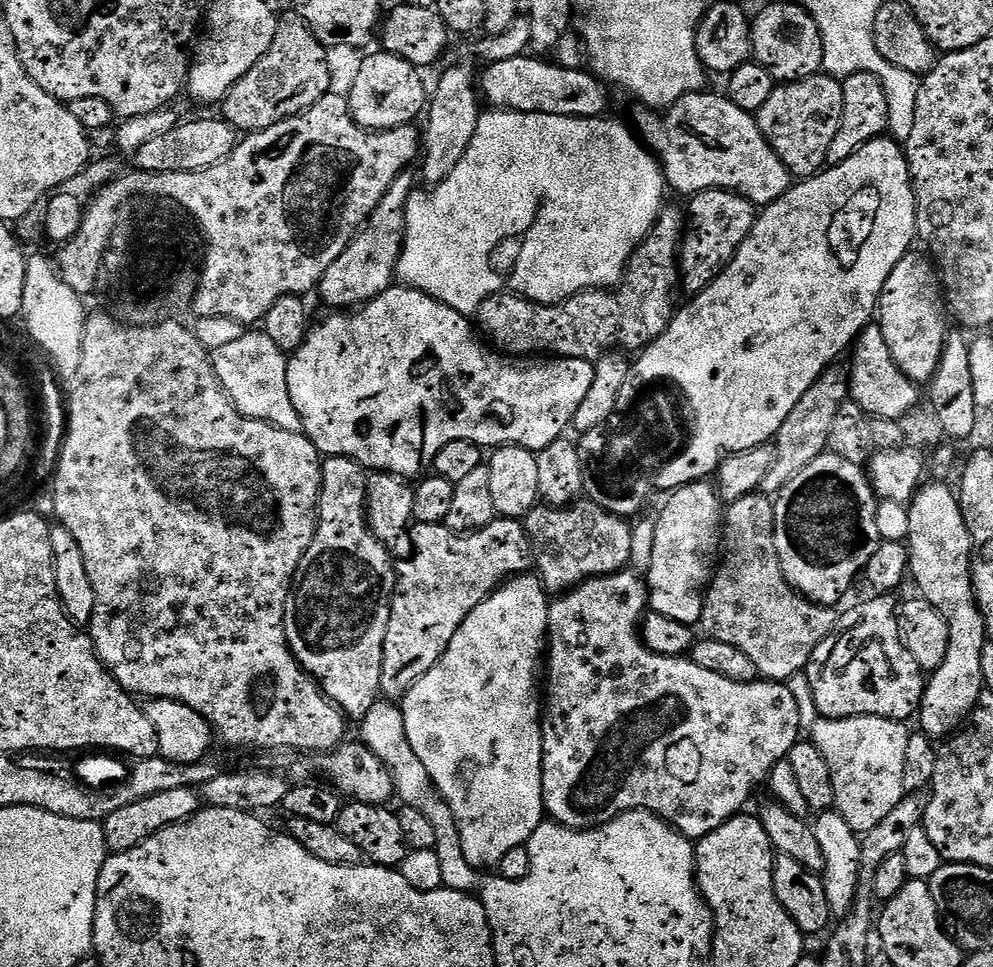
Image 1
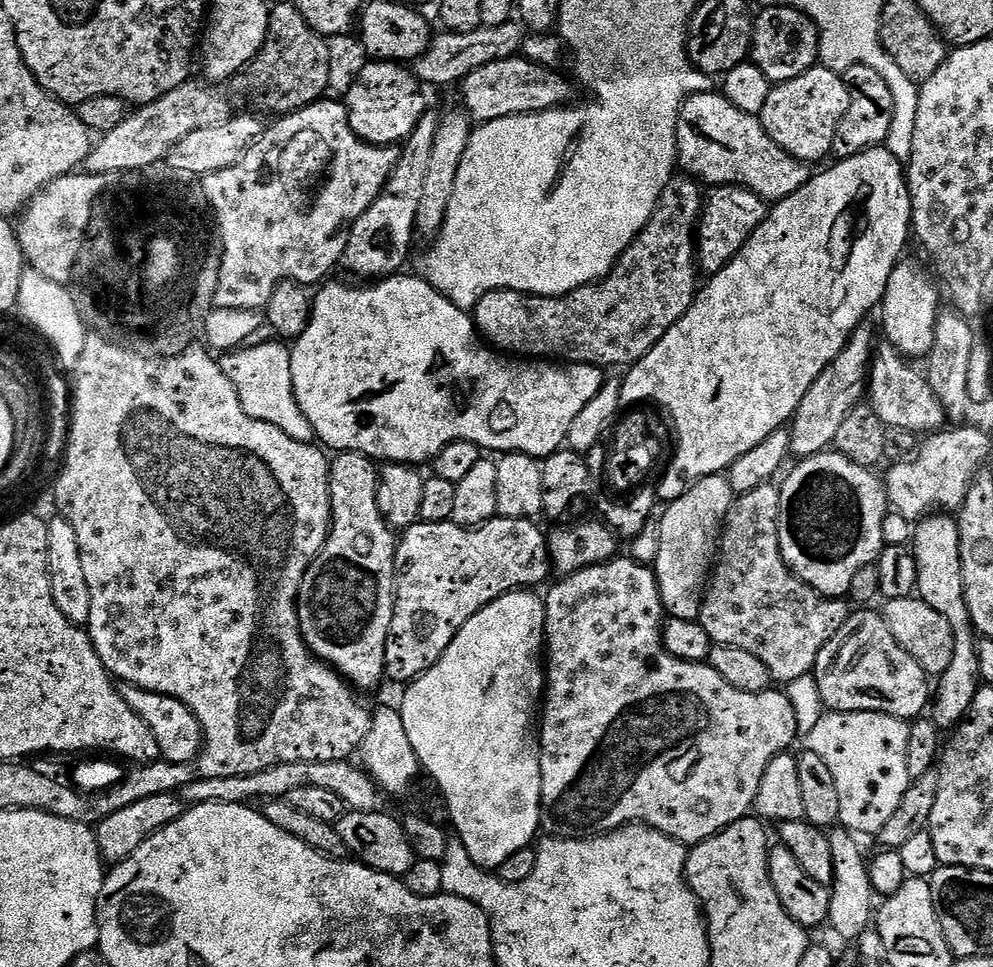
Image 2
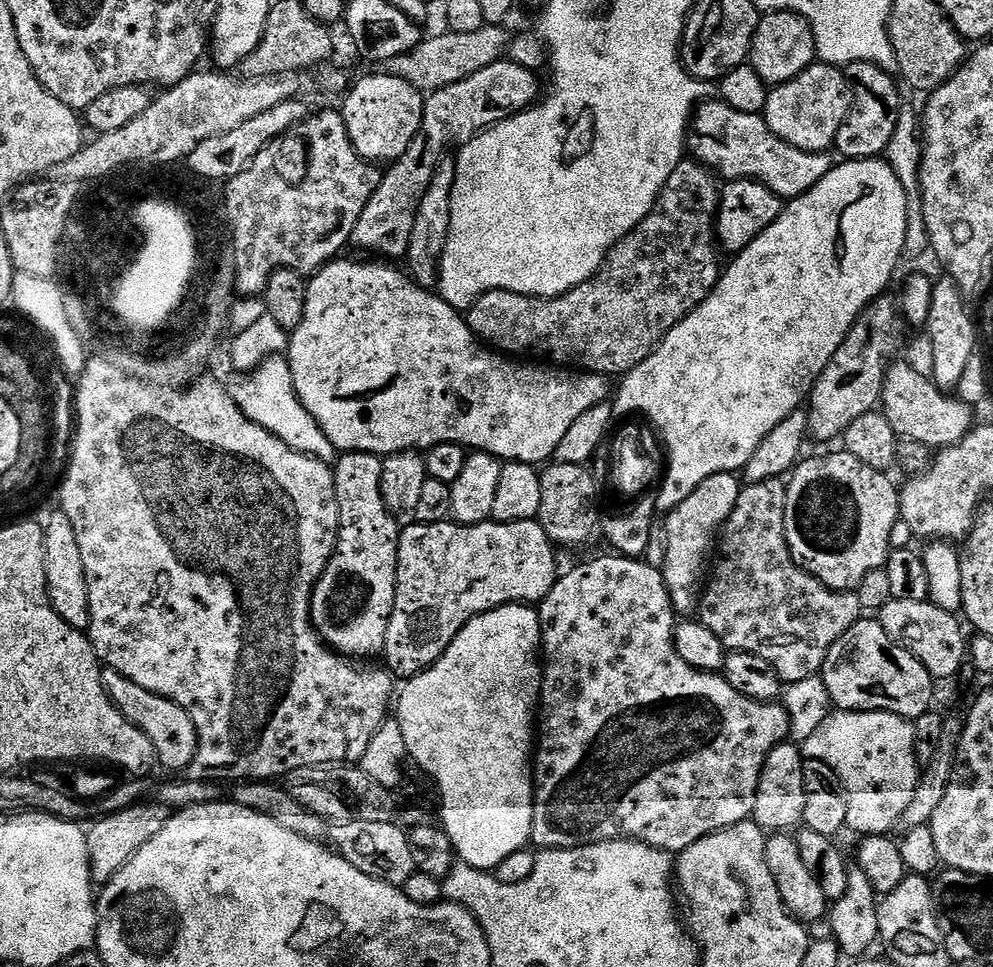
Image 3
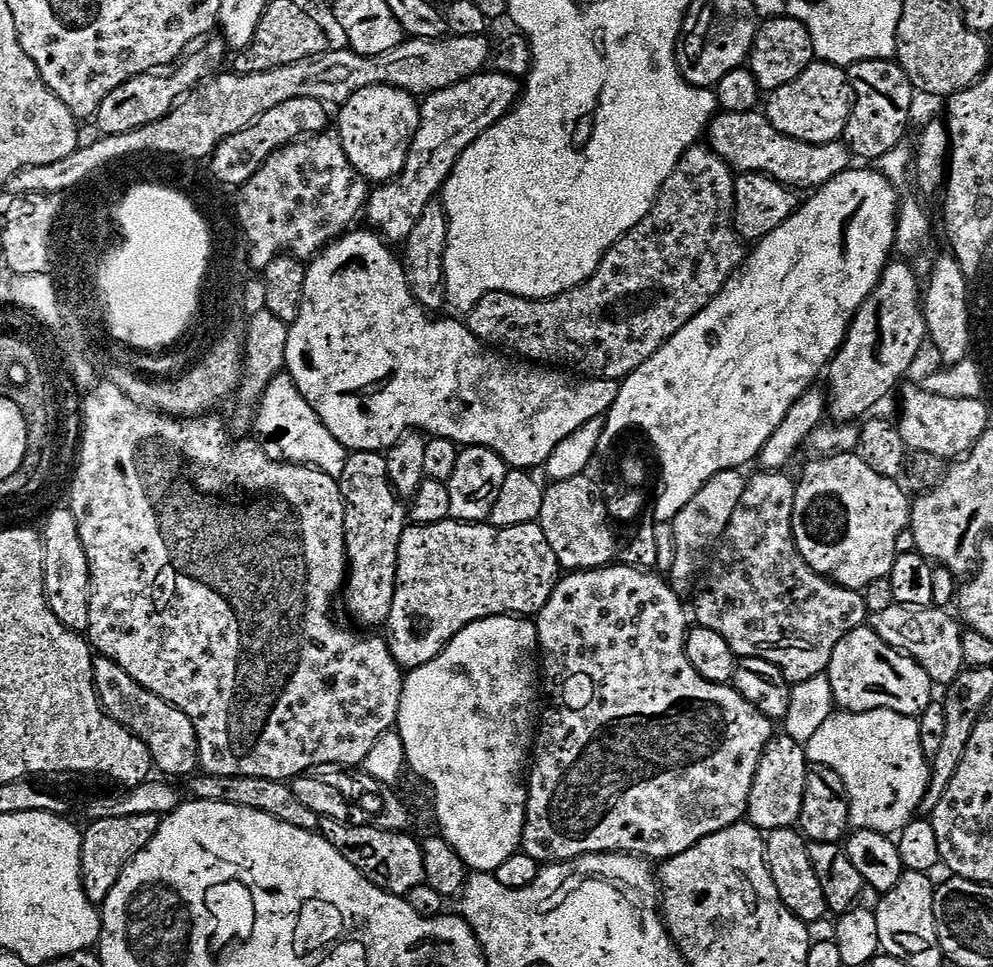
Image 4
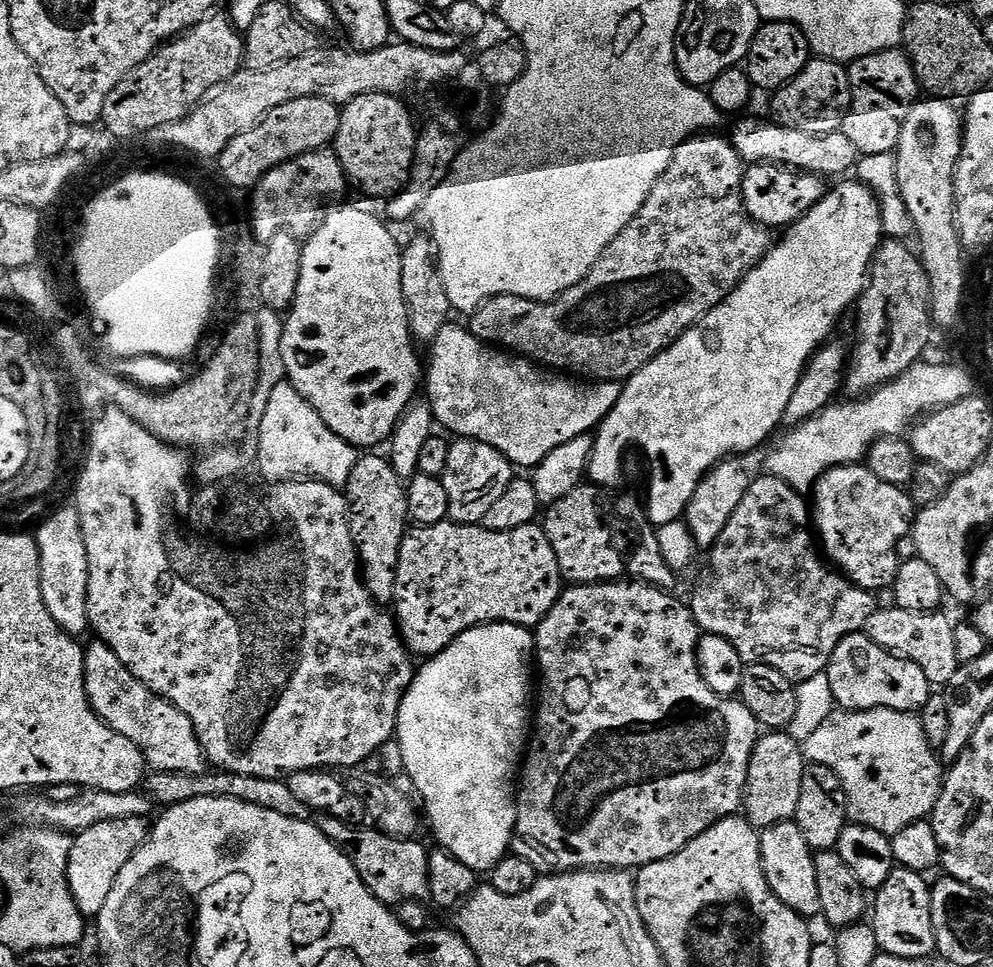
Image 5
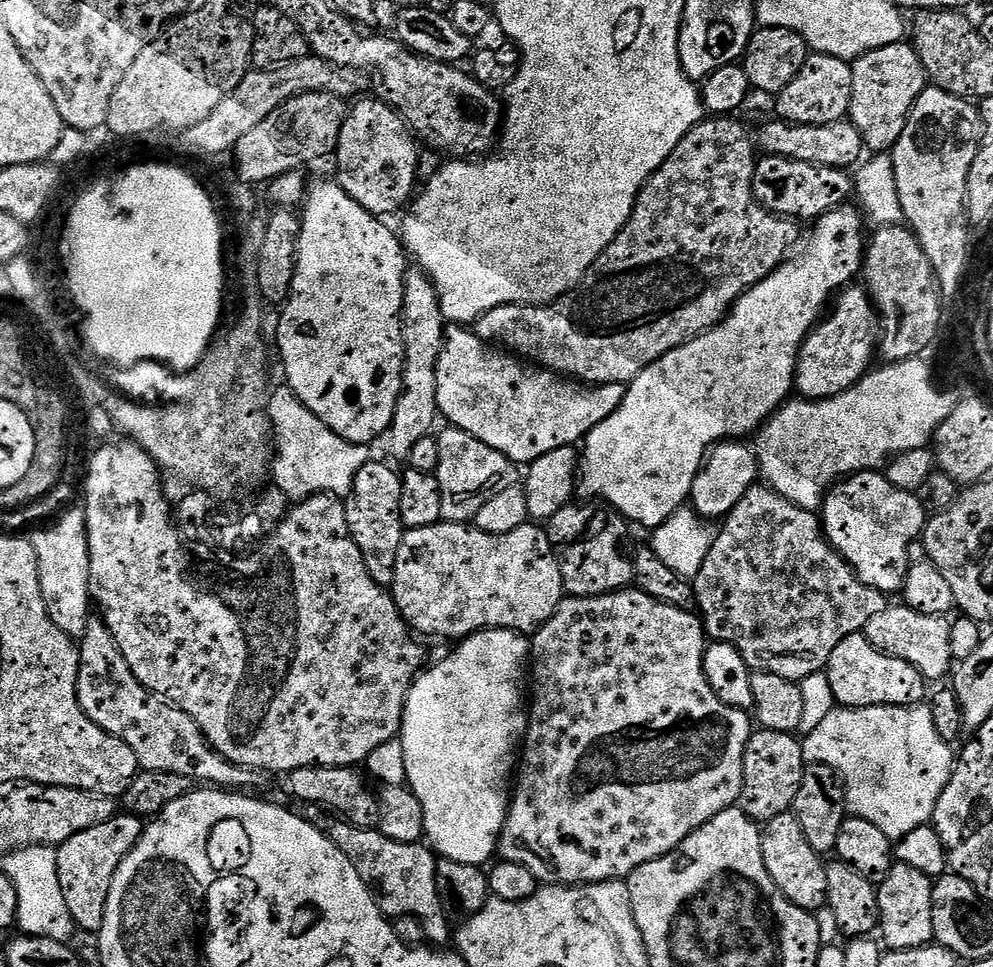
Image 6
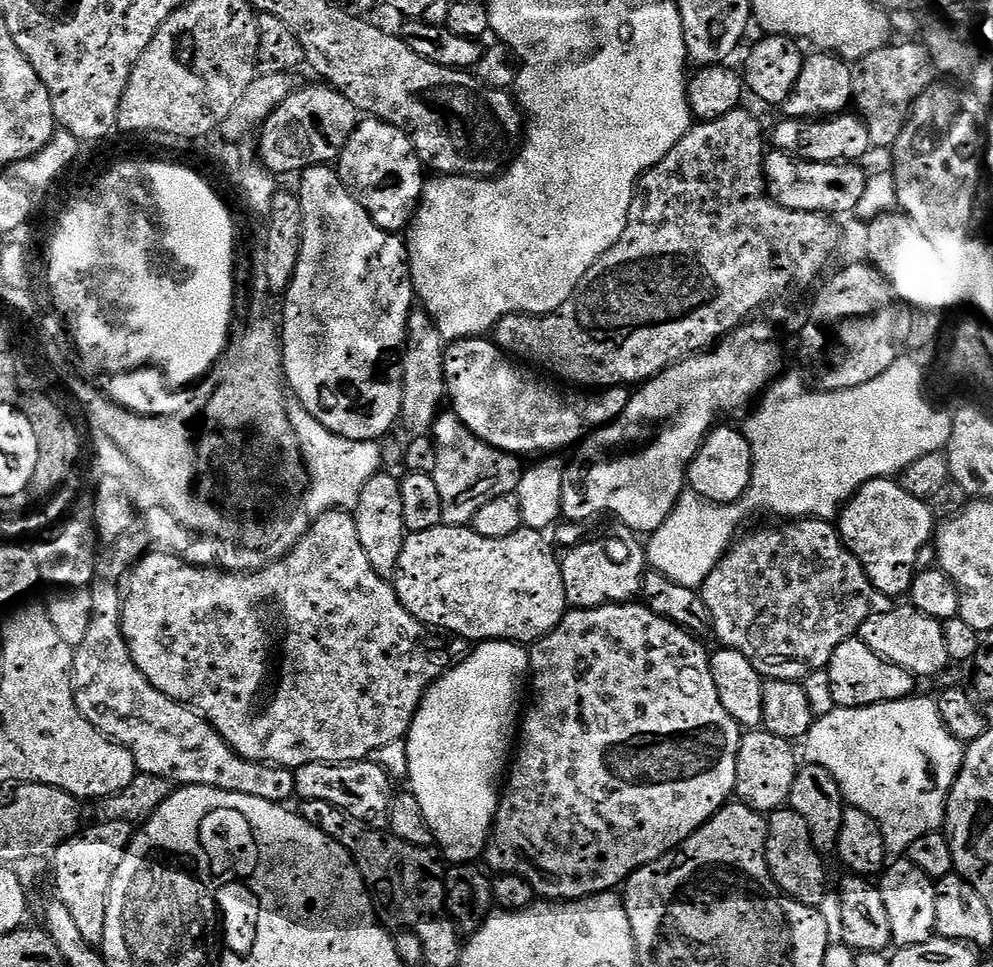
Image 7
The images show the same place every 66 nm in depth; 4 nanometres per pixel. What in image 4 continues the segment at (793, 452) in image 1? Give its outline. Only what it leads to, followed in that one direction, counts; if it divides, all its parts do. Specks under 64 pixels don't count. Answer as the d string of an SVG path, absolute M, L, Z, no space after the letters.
M900 258L893 259L885 266L884 273L878 282L878 286L874 286L874 290L866 298L866 302L862 302L862 306L858 310L858 314L854 317L854 319L852 319L852 325L850 325L848 328L848 337L844 340L843 346L841 346L841 348L836 351L835 356L832 358L832 363L829 364L826 369L826 380L828 376L828 388L826 387L826 412L827 415L831 417L831 419L832 416L834 419L836 419L833 421L835 421L837 425L848 426L853 423L851 420L857 419L856 421L859 421L861 418L867 417L869 413L871 413L868 411L870 411L871 408L875 406L875 404L882 403L883 400L886 399L896 387L896 391L901 387L902 381L905 379L903 376L911 370L912 363L914 363L915 360L919 358L920 351L923 350L924 344L926 348L926 341L928 340L928 323L924 317L924 309L922 307L922 280L919 280L919 278L916 277L916 272L914 269L912 269L912 267L913 265L911 263L905 262Z

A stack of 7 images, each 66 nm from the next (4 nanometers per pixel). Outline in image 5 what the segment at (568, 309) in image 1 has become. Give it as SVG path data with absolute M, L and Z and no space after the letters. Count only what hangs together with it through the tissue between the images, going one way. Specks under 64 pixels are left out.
M697 134L689 136L687 140L681 142L678 150L674 150L674 158L670 162L666 174L662 174L662 178L658 178L658 182L654 182L654 190L650 190L650 198L646 198L642 210L638 210L638 214L629 222L626 230L622 230L622 234L618 234L618 238L614 238L614 242L610 242L610 246L606 246L606 250L598 258L598 262L594 262L594 266L588 271L586 278L582 278L580 284L576 284L552 300L527 300L517 296L490 298L471 313L469 320L472 321L467 321L466 324L468 331L473 332L484 344L530 360L537 366L567 374L572 378L591 378L593 381L626 382L635 372L642 370L642 366L646 366L655 356L665 352L683 332L690 330L702 317L710 314L710 310L714 310L714 306L723 302L740 285L747 272L760 264L760 259L768 253L768 249L774 243L773 233L762 227L761 224L756 224L754 218L750 218L744 205L742 182L746 165L743 158L738 154L738 150L734 150L731 139L727 135L712 135L716 134Z

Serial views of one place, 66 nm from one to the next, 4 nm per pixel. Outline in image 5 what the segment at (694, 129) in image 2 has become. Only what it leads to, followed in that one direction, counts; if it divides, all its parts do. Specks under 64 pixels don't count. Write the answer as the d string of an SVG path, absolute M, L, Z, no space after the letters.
M740 120L736 124L736 129L730 132L730 139L734 150L738 150L738 154L743 158L745 165L780 164L784 168L790 168L797 172L812 172L813 175L821 178L829 178L828 176L840 176L836 178L847 177L844 175L847 172L849 175L855 169L858 159L854 142L850 142L850 138L846 138L846 134L842 130L815 136L814 134L806 134L800 130L783 128L781 124L775 122L767 124L764 120Z

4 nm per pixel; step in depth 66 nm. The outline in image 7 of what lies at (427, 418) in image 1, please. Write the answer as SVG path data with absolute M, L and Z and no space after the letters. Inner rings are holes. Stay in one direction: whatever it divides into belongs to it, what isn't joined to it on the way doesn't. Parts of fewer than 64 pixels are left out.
M332 166L305 168L299 177L298 195L302 202L304 229L298 266L287 292L283 293L284 324L280 328L280 347L284 349L283 379L298 403L305 408L326 430L351 440L379 441L392 427L397 427L400 407L402 406L402 366L400 365L404 350L404 339L408 337L408 315L414 307L414 289L412 287L412 270L408 263L408 250L405 241L399 235L382 230L366 214L366 210L351 194L340 180L340 173ZM488 338L457 340L447 345L444 386L451 411L475 436L521 458L556 454L559 448L579 445L588 433L616 420L631 396L625 385L596 391L572 390L567 396L555 388L551 379L517 362Z

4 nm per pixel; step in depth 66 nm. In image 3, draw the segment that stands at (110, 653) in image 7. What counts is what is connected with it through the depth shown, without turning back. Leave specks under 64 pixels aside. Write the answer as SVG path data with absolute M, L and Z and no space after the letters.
M104 668L100 677L106 694L114 702L114 706L118 706L118 710L122 710L126 719L134 726L138 726L138 730L142 730L146 738L150 738L150 742L154 742L159 767L169 768L172 771L169 773L172 774L183 773L188 763L196 756L196 731L194 722L190 722L190 714L186 714L182 706L150 690L142 690L138 682L130 682L130 678L118 674L113 668Z

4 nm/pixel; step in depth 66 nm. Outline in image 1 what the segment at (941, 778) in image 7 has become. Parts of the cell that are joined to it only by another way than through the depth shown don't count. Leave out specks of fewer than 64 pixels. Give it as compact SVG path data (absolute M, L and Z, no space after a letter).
M855 716L841 720L820 718L810 729L811 743L822 750L822 758L830 766L834 777L835 811L850 822L858 834L874 830L906 793L902 782L902 769L906 766L906 742L909 729L901 721L877 716Z

